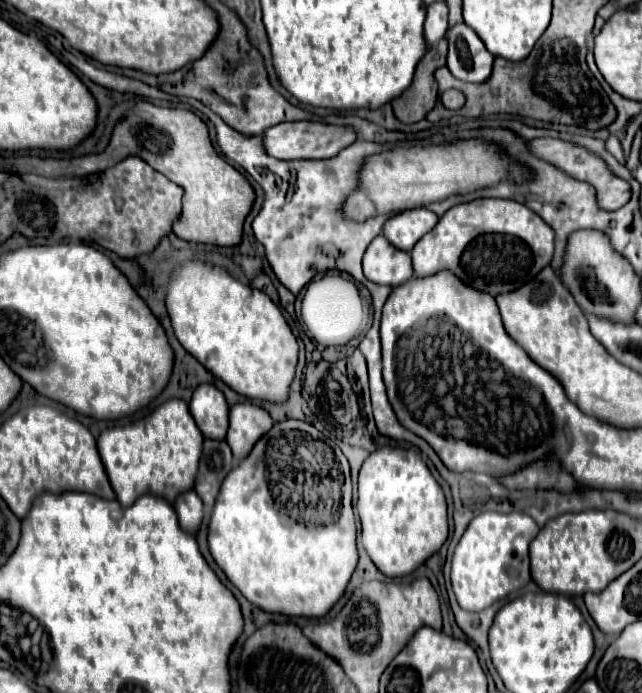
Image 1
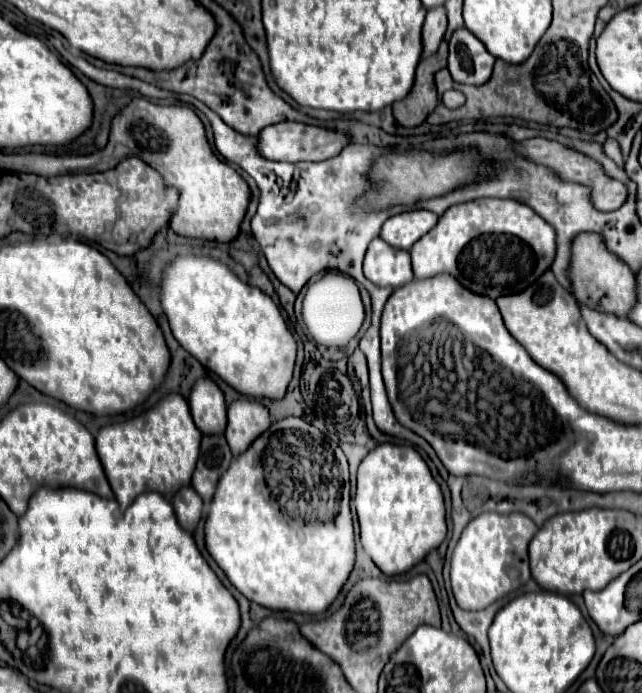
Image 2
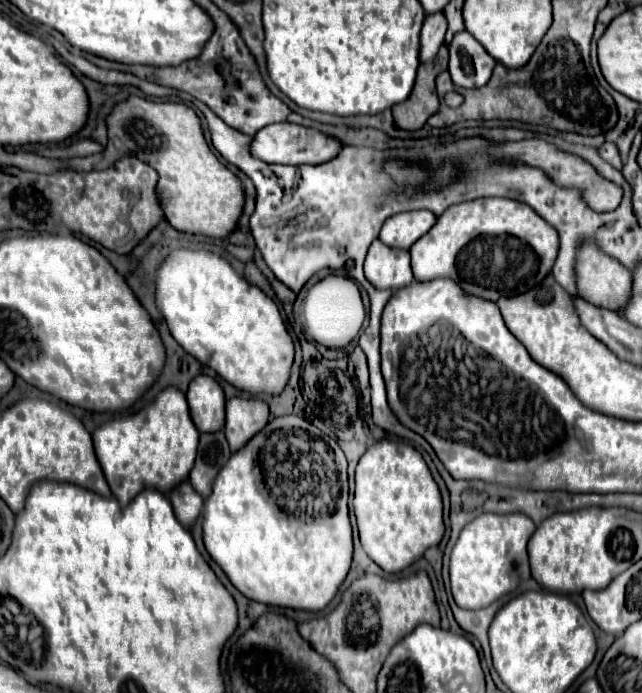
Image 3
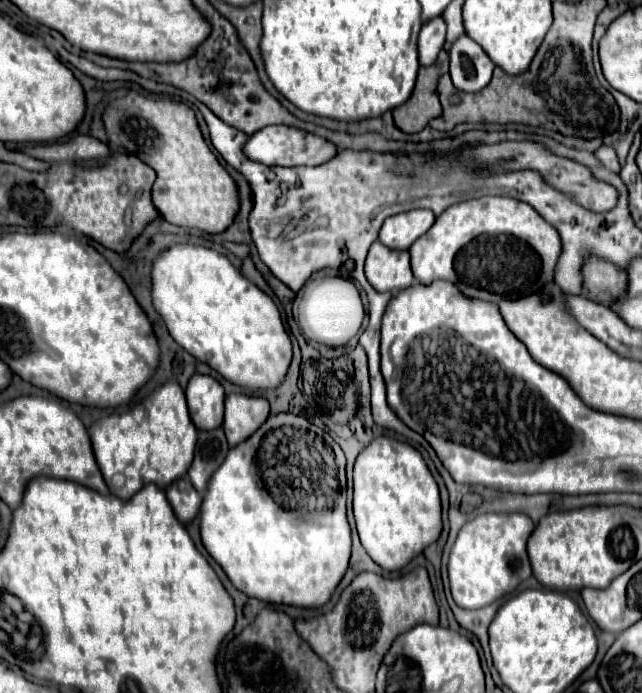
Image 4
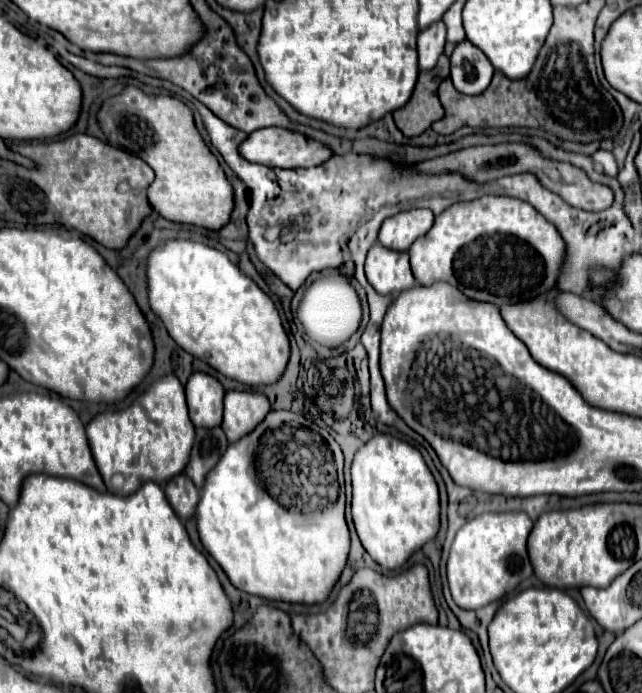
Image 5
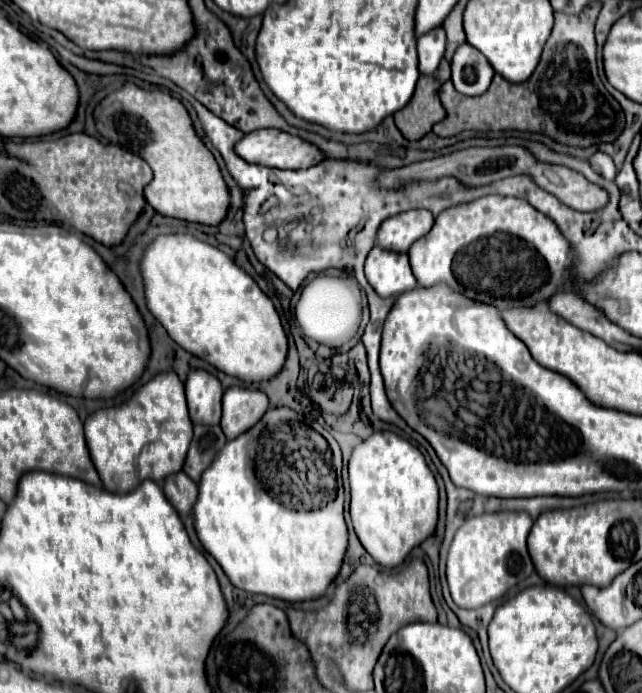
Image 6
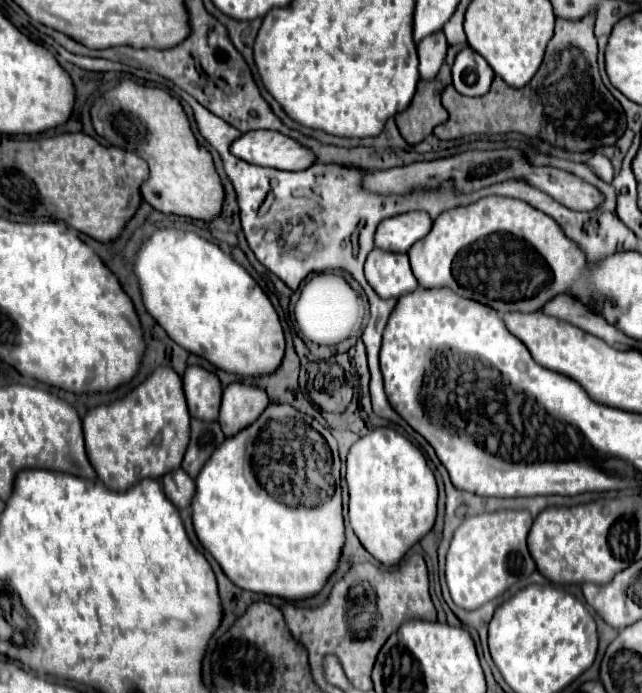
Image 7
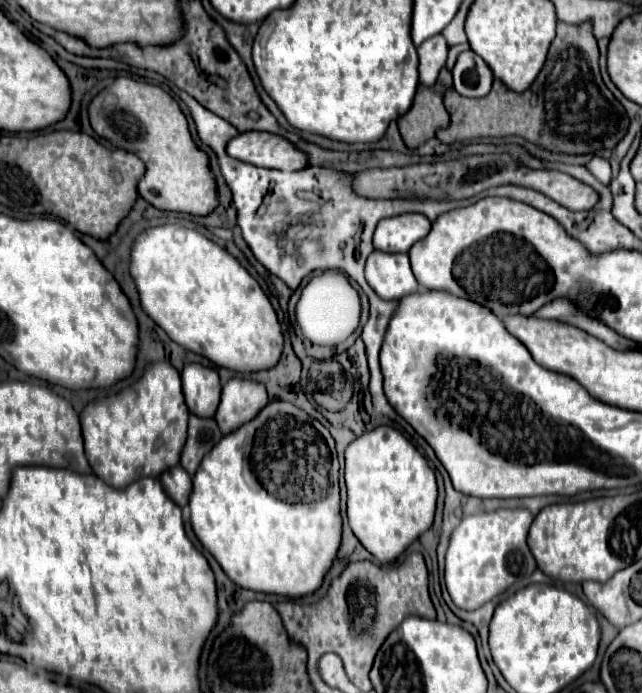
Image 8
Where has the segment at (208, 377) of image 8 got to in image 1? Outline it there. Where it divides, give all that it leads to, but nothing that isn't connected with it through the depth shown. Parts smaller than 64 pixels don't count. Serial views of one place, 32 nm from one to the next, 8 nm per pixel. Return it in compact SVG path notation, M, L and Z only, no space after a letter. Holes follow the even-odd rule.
M198 384L192 400L190 412L206 438L224 438L228 430L228 404L224 394L214 384Z

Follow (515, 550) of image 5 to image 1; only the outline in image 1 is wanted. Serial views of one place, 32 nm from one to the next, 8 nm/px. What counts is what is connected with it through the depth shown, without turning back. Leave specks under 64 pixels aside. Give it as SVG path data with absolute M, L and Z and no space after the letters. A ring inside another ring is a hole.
M482 512L464 530L452 556L452 590L460 608L480 612L512 590L530 582L528 546L538 534L536 522L524 512Z

